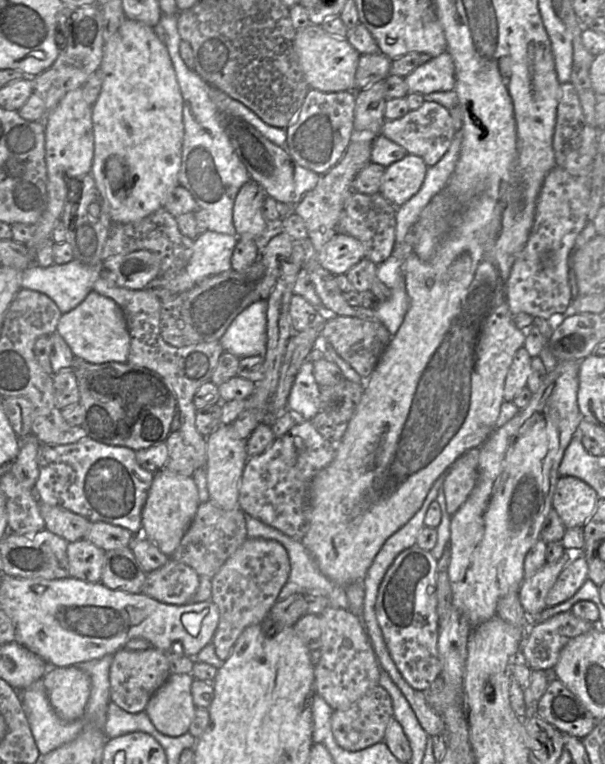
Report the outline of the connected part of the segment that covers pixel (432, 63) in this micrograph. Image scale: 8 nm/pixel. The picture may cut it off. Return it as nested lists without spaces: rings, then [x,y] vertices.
[[[445,51],[418,66],[405,77],[409,93],[422,95],[437,91],[451,91],[456,86],[455,65],[451,55]]]

